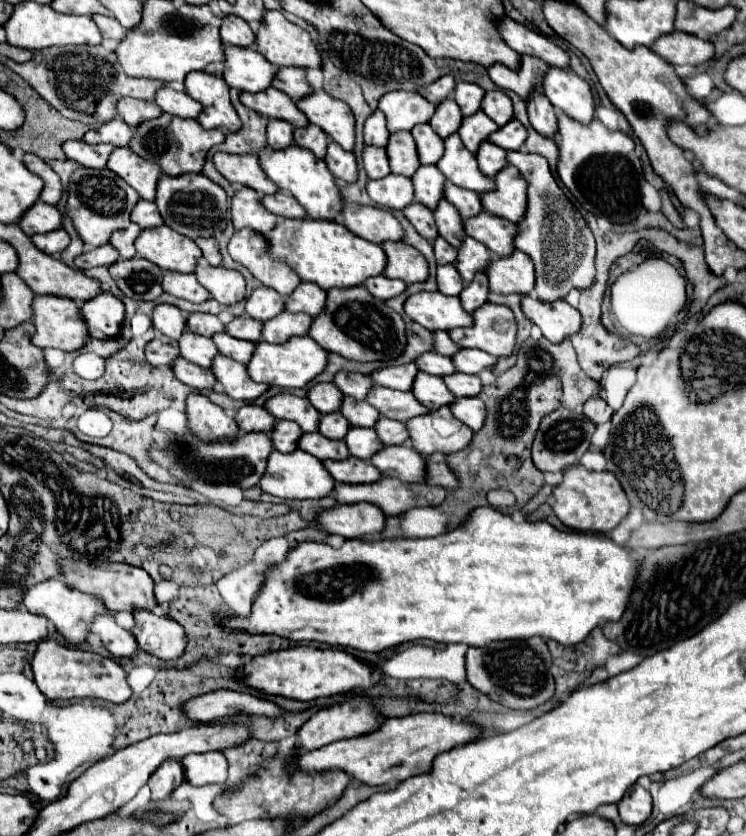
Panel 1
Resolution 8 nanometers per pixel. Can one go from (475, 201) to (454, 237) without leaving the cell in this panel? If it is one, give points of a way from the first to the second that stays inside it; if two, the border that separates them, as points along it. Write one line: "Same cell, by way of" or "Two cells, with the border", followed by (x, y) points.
Two cells, with the border (444, 197), (449, 202), (451, 202), (451, 204), (453, 204), (455, 208), (459, 209), (459, 212), (462, 214), (464, 221)

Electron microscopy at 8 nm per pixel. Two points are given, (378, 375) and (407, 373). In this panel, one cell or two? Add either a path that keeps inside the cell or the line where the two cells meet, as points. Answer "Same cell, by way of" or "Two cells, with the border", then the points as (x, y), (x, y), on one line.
Same cell, by way of (404, 379)

